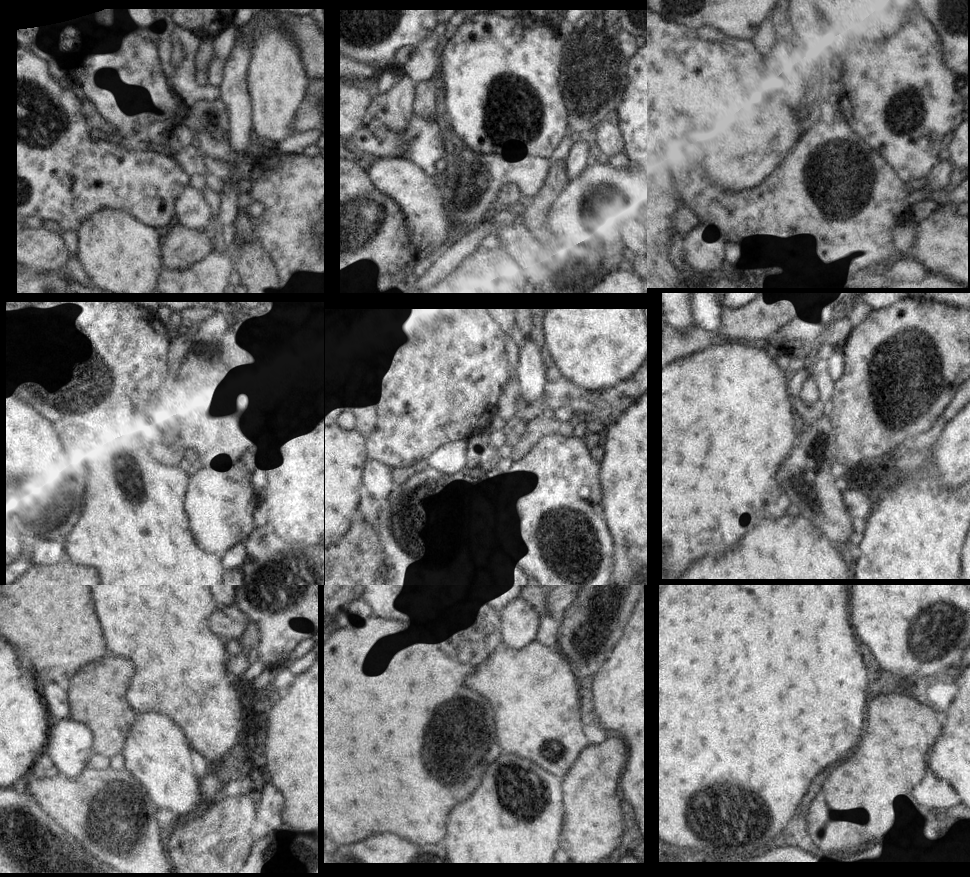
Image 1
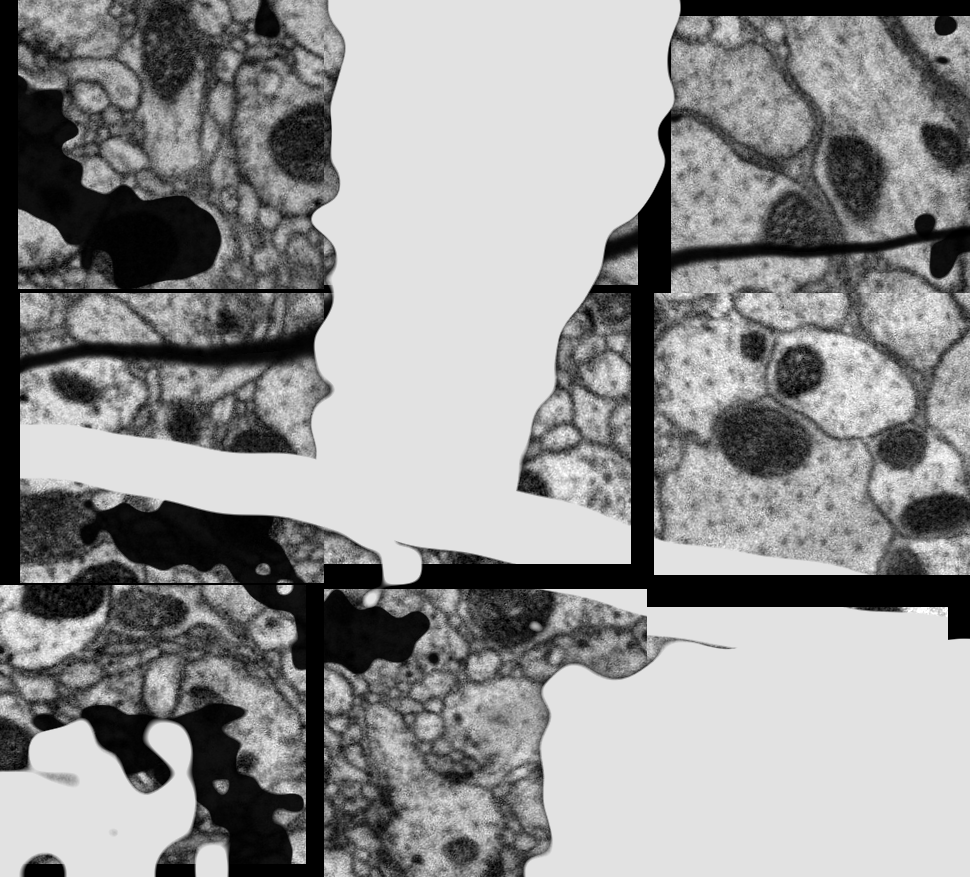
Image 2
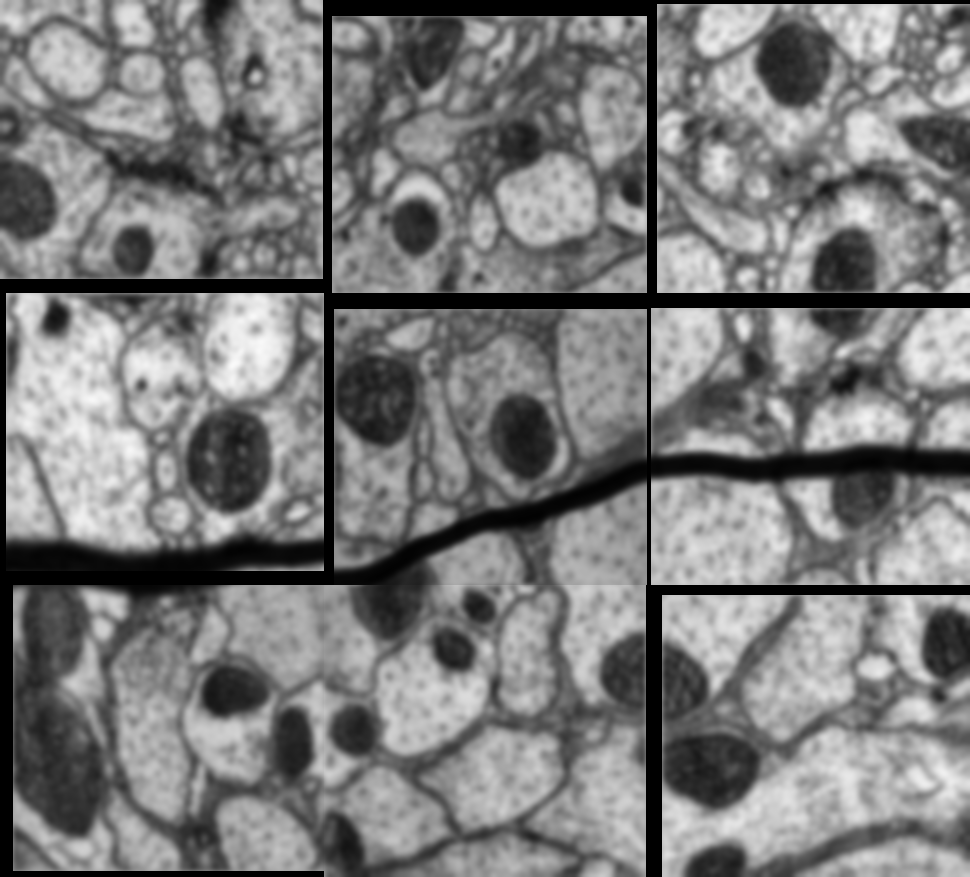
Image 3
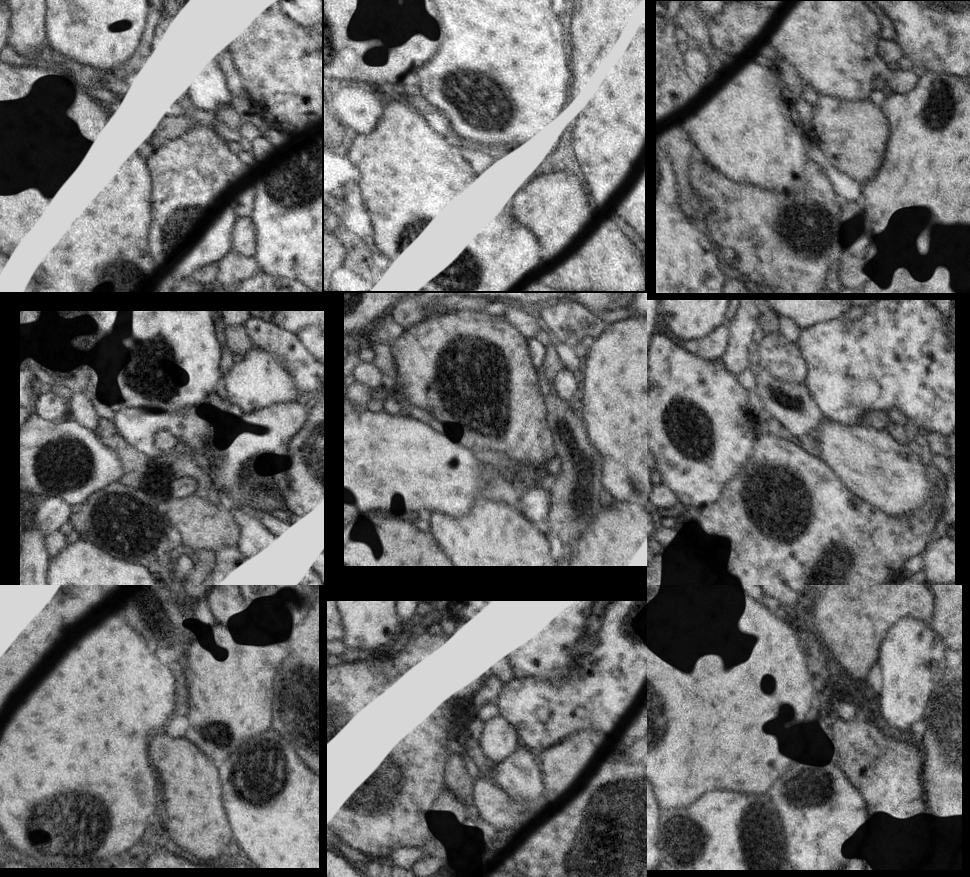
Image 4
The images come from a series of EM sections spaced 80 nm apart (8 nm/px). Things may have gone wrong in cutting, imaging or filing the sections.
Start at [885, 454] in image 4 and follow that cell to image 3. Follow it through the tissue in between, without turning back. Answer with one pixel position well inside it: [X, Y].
[739, 10]

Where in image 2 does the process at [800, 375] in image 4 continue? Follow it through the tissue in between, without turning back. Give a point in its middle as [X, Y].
[29, 306]

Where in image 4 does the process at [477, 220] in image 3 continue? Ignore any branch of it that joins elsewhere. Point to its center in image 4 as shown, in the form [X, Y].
[208, 91]

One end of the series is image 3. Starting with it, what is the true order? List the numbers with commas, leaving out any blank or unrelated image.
3, 2, 1, 4

